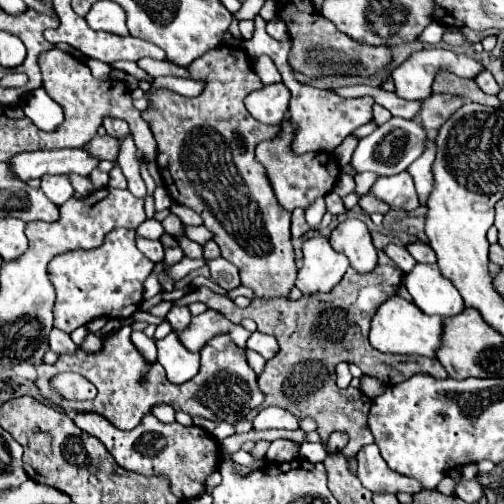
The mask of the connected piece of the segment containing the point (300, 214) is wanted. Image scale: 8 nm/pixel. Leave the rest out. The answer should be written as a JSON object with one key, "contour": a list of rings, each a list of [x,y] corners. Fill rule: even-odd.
{"contour":[[[303,208],[293,210],[293,220],[291,220],[291,234],[293,234],[293,238],[299,238],[299,236],[303,236],[309,230],[311,228],[305,222],[305,210]]]}

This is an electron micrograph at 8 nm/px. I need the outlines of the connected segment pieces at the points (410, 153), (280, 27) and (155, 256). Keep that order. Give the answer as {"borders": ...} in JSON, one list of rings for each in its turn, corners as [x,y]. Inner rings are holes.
{"borders":[[[[391,118],[389,122],[379,126],[373,134],[361,138],[361,142],[357,144],[357,148],[353,152],[349,166],[353,168],[355,174],[367,172],[367,170],[375,172],[377,176],[399,174],[399,172],[407,170],[407,166],[421,156],[423,140],[425,140],[425,130],[419,122],[405,120],[405,118]],[[391,138],[393,138],[393,142],[391,142]]],[[[275,16],[273,20],[269,20],[267,22],[267,34],[269,36],[273,36],[275,40],[289,40],[289,34],[287,34],[287,26],[285,26],[285,22],[279,18],[279,16]]],[[[137,238],[137,248],[147,256],[151,258],[153,262],[159,262],[163,260],[163,246],[159,240],[145,240],[145,238]]]]}

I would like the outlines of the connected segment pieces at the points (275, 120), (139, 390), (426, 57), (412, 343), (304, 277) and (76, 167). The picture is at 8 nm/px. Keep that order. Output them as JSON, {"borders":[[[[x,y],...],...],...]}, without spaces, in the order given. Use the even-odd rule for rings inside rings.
{"borders":[[[[285,84],[263,86],[261,90],[251,92],[245,98],[245,106],[251,116],[255,116],[263,124],[279,126],[287,114],[291,92]]],[[[121,326],[117,332],[103,338],[103,350],[99,354],[85,354],[83,350],[77,350],[73,356],[63,354],[53,366],[39,364],[37,366],[37,388],[49,402],[55,406],[61,406],[69,414],[79,412],[95,412],[113,422],[119,430],[133,430],[139,420],[151,412],[157,404],[169,404],[175,410],[183,410],[189,416],[201,416],[213,422],[229,422],[235,424],[241,418],[249,414],[249,410],[259,408],[265,400],[265,394],[257,386],[257,374],[245,360],[245,350],[235,346],[229,336],[213,338],[203,350],[201,350],[201,370],[199,374],[185,382],[185,384],[173,384],[163,374],[163,366],[155,364],[155,368],[145,366],[145,360],[141,358],[139,350],[131,342],[131,326]],[[59,372],[77,372],[83,378],[87,378],[95,388],[97,396],[87,402],[69,402],[59,398],[55,392],[47,390],[47,380]]],[[[441,48],[419,50],[419,52],[413,52],[409,60],[399,64],[391,72],[391,78],[393,78],[393,84],[395,84],[395,94],[399,98],[405,98],[405,100],[423,100],[423,98],[431,96],[431,84],[433,84],[433,78],[439,70],[449,70],[449,72],[461,76],[461,78],[473,78],[477,72],[483,70],[483,66],[479,62],[475,62],[473,58],[469,58],[469,56],[455,54],[451,50],[441,50]]],[[[393,296],[383,306],[379,306],[379,310],[371,322],[369,342],[379,352],[419,354],[419,356],[435,358],[439,346],[443,344],[443,320],[439,316],[427,316],[413,302],[409,302],[401,296]]],[[[309,238],[303,244],[303,268],[297,274],[295,286],[305,296],[329,292],[343,278],[347,268],[347,256],[335,252],[327,238]]],[[[87,148],[69,150],[39,150],[23,152],[11,158],[11,168],[15,174],[27,182],[29,178],[41,178],[43,174],[79,174],[89,176],[101,160],[87,154]]]]}

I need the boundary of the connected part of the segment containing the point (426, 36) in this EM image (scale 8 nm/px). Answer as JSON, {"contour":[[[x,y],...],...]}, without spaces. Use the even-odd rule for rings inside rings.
{"contour":[[[433,22],[433,24],[429,24],[429,26],[421,32],[419,40],[421,40],[421,42],[429,42],[429,44],[439,44],[439,42],[441,42],[441,36],[445,34],[445,30],[447,30],[445,24]]]}

